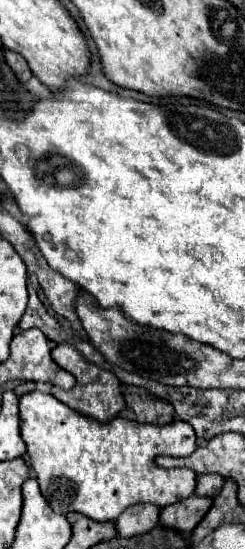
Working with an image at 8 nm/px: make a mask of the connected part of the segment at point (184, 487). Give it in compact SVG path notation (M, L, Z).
M38 389L20 397L20 419L22 439L28 447L40 491L60 515L76 511L94 521L116 521L130 505L152 503L166 507L194 495L194 471L160 469L154 465L156 455L188 457L194 453L196 435L180 419L166 427L140 425L122 417L110 423L94 423L94 419L86 419Z

